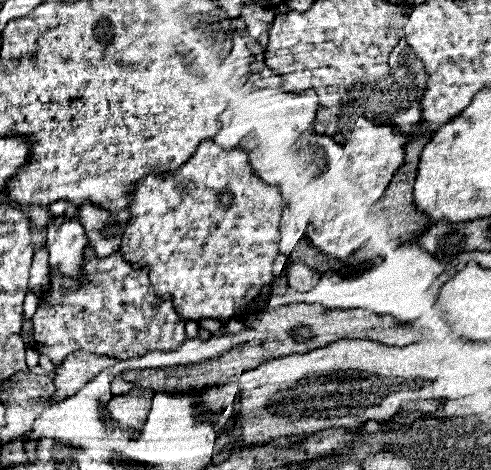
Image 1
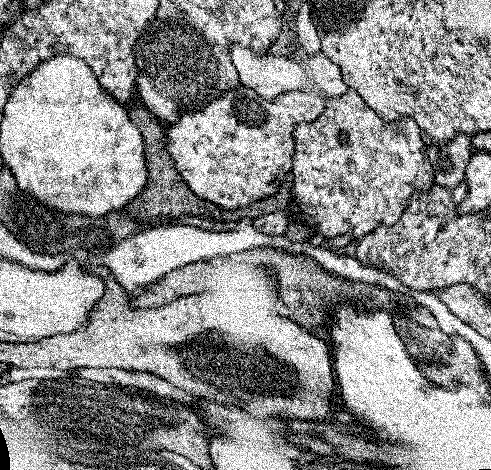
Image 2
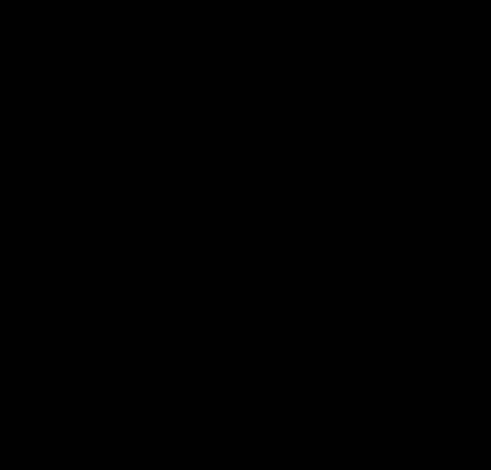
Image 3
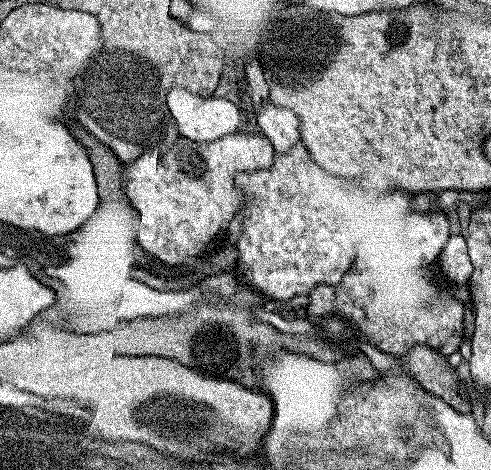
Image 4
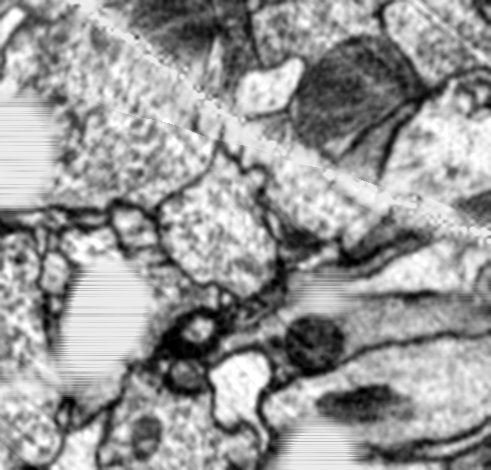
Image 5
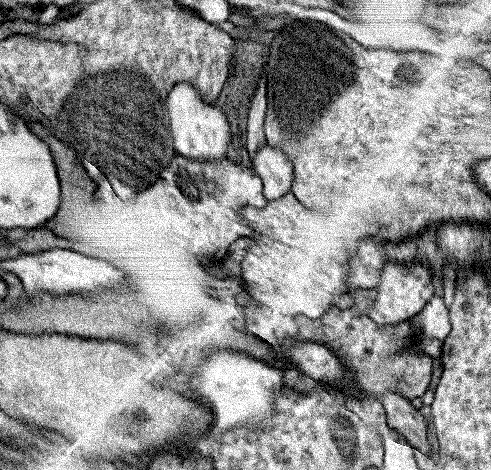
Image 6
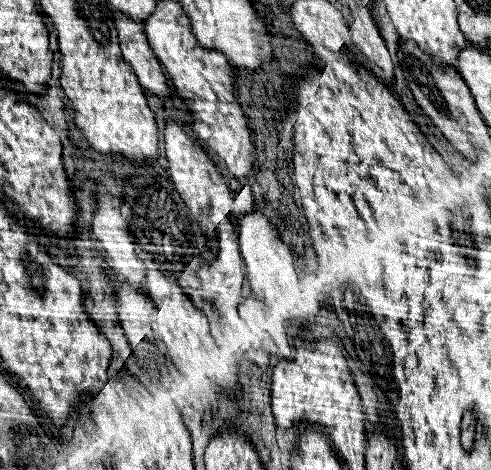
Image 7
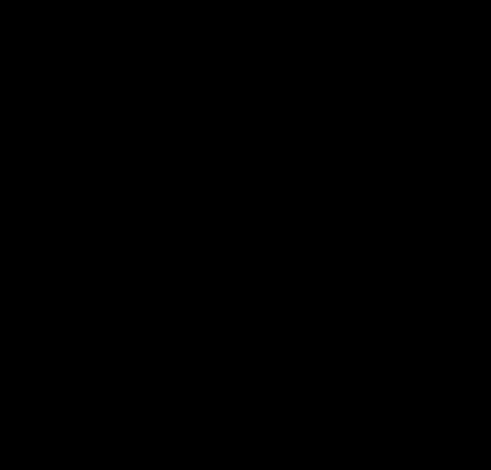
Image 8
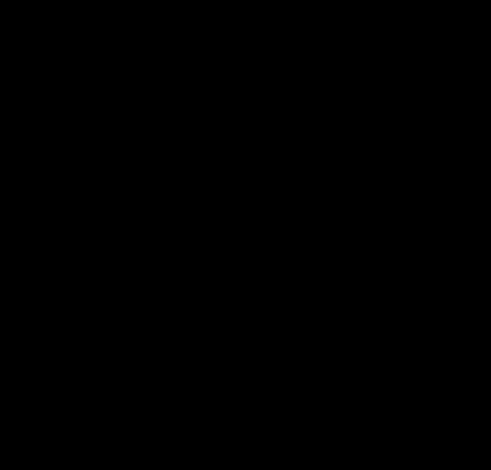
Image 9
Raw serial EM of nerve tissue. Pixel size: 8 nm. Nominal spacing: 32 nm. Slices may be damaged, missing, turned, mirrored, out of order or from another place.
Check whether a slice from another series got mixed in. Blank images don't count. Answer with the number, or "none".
7

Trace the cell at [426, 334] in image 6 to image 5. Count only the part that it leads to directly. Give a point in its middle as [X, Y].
[58, 275]

